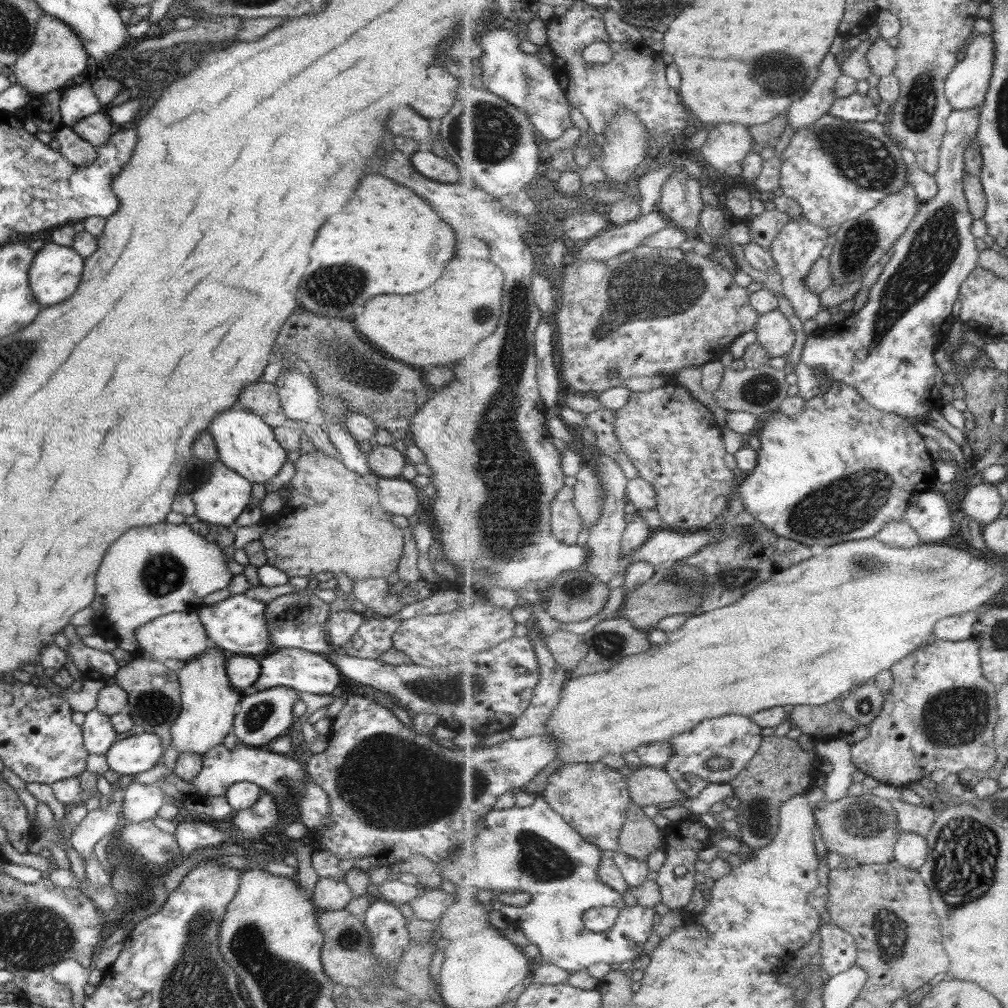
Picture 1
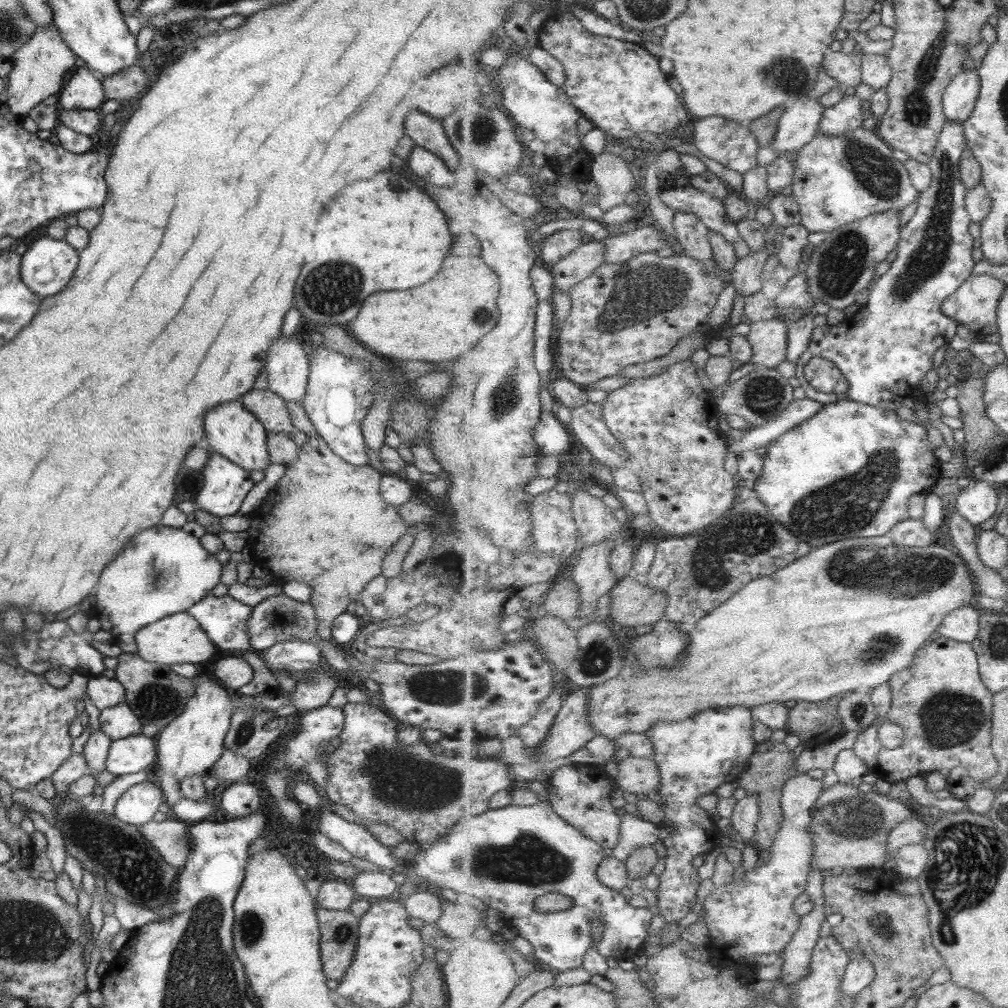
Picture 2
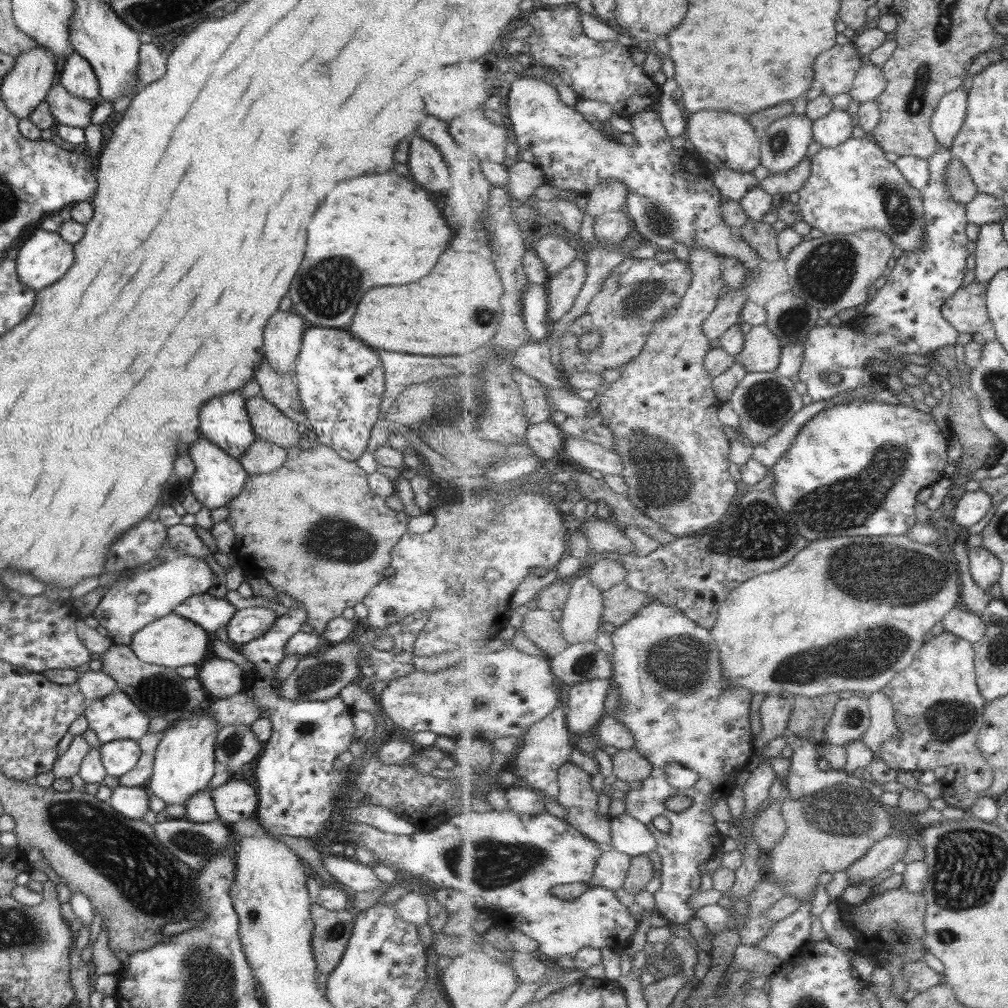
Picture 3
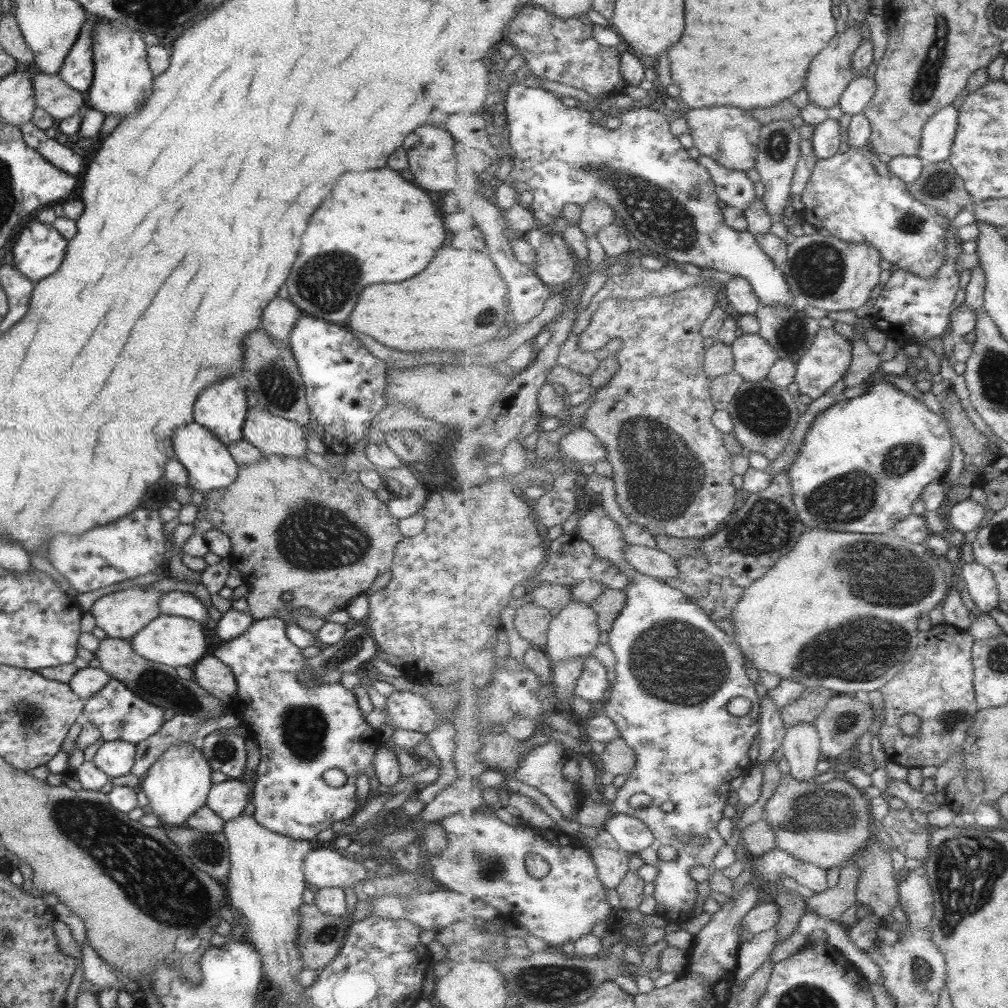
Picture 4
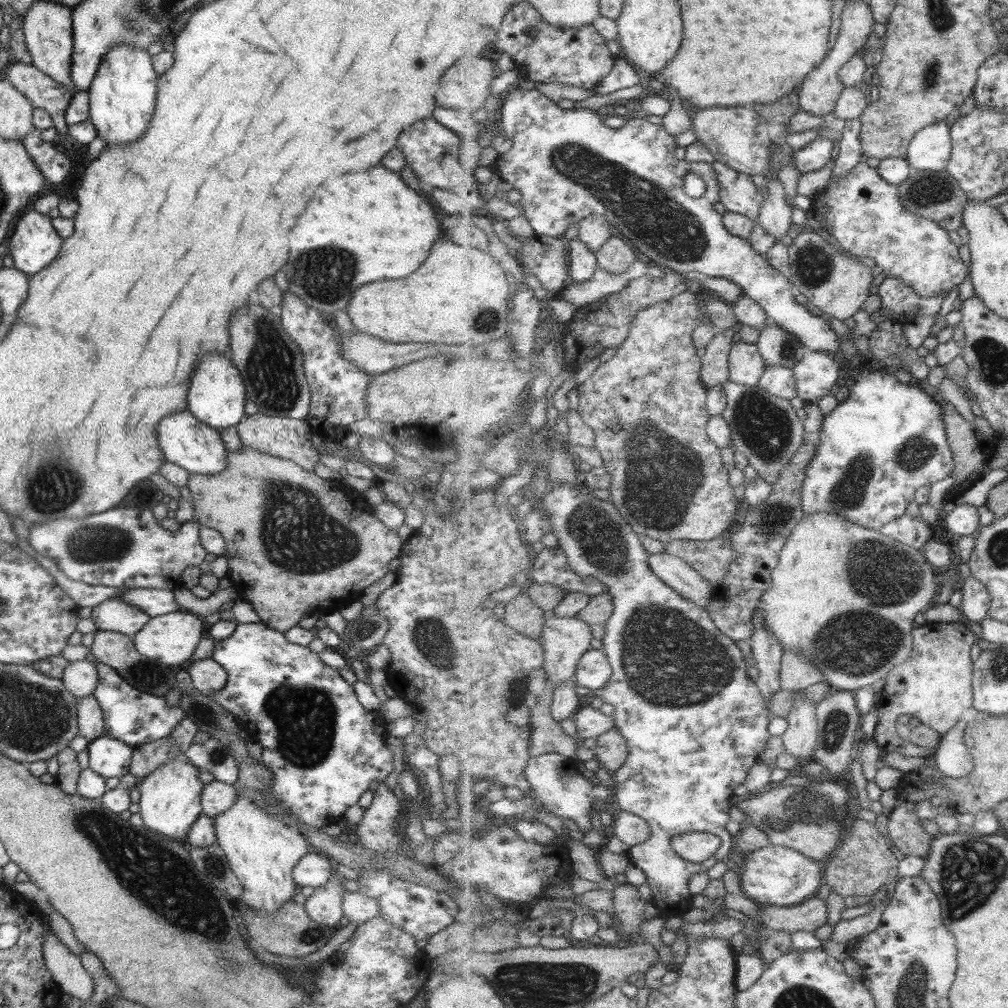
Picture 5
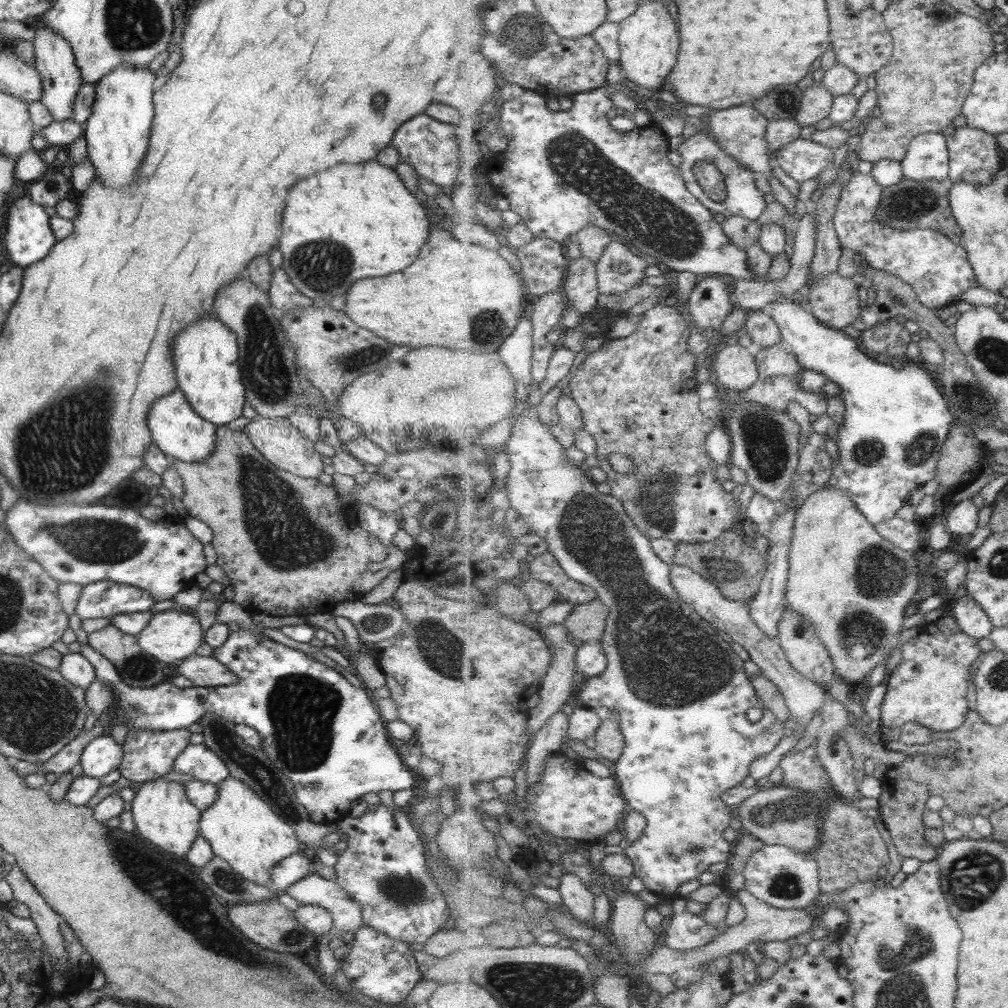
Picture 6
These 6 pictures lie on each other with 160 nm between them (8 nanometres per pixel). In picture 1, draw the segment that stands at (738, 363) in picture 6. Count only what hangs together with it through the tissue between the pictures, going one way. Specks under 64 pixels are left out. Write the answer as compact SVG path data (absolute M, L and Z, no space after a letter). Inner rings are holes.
M778 309L761 315L755 332L759 337L758 342L773 358L787 358L797 338L791 322Z

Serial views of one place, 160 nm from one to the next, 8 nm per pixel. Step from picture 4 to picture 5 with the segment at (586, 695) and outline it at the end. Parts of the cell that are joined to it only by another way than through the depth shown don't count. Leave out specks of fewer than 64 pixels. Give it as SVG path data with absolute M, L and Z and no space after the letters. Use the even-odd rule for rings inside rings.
M591 649L580 658L575 681L580 686L597 692L613 676L612 664L603 649Z

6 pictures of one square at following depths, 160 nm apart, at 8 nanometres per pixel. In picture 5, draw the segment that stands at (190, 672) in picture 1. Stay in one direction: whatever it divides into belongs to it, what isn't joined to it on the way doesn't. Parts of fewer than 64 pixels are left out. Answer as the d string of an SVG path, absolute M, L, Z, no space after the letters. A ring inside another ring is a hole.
M183 756L173 757L171 761L157 767L145 779L138 781L139 816L142 824L169 840L184 843L187 831L202 813L200 807L203 784L198 779L198 769L189 765Z

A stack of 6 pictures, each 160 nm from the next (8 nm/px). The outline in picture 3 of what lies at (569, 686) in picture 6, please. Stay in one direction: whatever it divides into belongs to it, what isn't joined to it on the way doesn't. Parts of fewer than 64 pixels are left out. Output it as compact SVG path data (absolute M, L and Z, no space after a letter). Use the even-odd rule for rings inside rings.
M588 568L573 577L574 582L560 621L565 640L571 645L590 640L595 642L599 622L604 616L603 590L593 584L587 571Z

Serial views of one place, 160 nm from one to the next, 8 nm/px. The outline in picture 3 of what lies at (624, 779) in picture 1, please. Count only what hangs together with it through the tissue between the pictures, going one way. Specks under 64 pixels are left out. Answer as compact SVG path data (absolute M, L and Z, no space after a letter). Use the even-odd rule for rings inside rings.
M567 762L558 773L560 792L557 802L563 807L569 821L579 832L597 843L612 844L611 818L599 815L599 798L591 786L593 776Z

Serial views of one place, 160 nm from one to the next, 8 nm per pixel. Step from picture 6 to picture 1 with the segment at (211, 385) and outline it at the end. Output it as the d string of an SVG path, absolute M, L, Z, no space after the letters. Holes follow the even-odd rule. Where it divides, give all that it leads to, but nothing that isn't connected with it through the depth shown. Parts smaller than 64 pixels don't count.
M227 409L214 416L206 428L216 446L218 461L237 474L245 477L251 484L263 485L275 478L283 466L286 452L274 437L272 428L260 416L245 409Z

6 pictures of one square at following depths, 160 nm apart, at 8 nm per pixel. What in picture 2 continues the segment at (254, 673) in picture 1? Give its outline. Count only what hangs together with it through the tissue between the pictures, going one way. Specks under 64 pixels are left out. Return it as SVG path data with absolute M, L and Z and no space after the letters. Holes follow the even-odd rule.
M228 656L217 660L211 668L210 676L234 694L238 688L245 686L251 680L251 667L243 660L243 657Z

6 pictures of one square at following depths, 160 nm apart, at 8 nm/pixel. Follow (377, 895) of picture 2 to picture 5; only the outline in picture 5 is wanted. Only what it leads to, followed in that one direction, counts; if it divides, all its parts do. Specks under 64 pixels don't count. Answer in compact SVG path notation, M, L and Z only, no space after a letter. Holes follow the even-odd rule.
M315 852L305 853L293 866L291 879L298 887L311 887L313 889L323 886L334 873L333 862L326 856Z

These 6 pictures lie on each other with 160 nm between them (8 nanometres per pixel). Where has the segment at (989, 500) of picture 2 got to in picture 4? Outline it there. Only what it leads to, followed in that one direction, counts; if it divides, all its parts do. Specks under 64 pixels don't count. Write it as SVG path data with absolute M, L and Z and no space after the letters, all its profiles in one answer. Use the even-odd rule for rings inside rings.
M966 498L959 504L948 506L948 519L954 527L963 534L978 530L986 523L985 512L990 509L976 501Z

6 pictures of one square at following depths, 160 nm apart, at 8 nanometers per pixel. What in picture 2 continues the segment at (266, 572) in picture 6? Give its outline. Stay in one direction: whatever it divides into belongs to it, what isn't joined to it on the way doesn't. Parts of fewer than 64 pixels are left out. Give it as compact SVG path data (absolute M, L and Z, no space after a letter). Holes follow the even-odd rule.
M313 438L313 440L307 441L307 445L304 444L297 451L297 458L288 463L285 466L285 470L282 472L281 478L266 492L265 498L262 503L257 503L257 508L253 508L249 515L249 526L244 530L247 532L248 544L251 548L251 556L253 556L253 566L257 565L259 568L265 568L271 573L271 576L276 576L273 580L273 584L283 585L286 582L296 580L297 582L305 583L310 588L309 604L312 604L313 614L316 618L316 636L326 641L331 641L330 628L333 619L339 614L346 612L345 607L347 604L351 604L354 600L358 602L360 598L360 592L363 587L373 580L377 575L381 575L381 560L388 551L388 549L394 545L399 537L407 534L407 531L411 527L397 514L397 508L387 504L379 494L379 479L381 473L376 469L373 469L368 464L363 466L353 466L347 464L344 460L341 460L333 451L324 443L321 438Z

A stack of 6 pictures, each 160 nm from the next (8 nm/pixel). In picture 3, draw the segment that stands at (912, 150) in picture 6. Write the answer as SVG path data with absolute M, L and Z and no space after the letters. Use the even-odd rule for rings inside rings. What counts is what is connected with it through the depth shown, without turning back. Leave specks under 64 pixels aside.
M963 87L946 94L932 118L933 134L937 142L952 148L968 115L969 93Z

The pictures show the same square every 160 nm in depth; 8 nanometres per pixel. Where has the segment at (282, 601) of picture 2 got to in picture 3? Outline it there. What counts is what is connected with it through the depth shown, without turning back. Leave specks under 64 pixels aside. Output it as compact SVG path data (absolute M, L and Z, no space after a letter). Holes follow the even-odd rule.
M258 606L235 609L224 626L227 638L232 643L245 644L265 632L277 617L273 611Z

